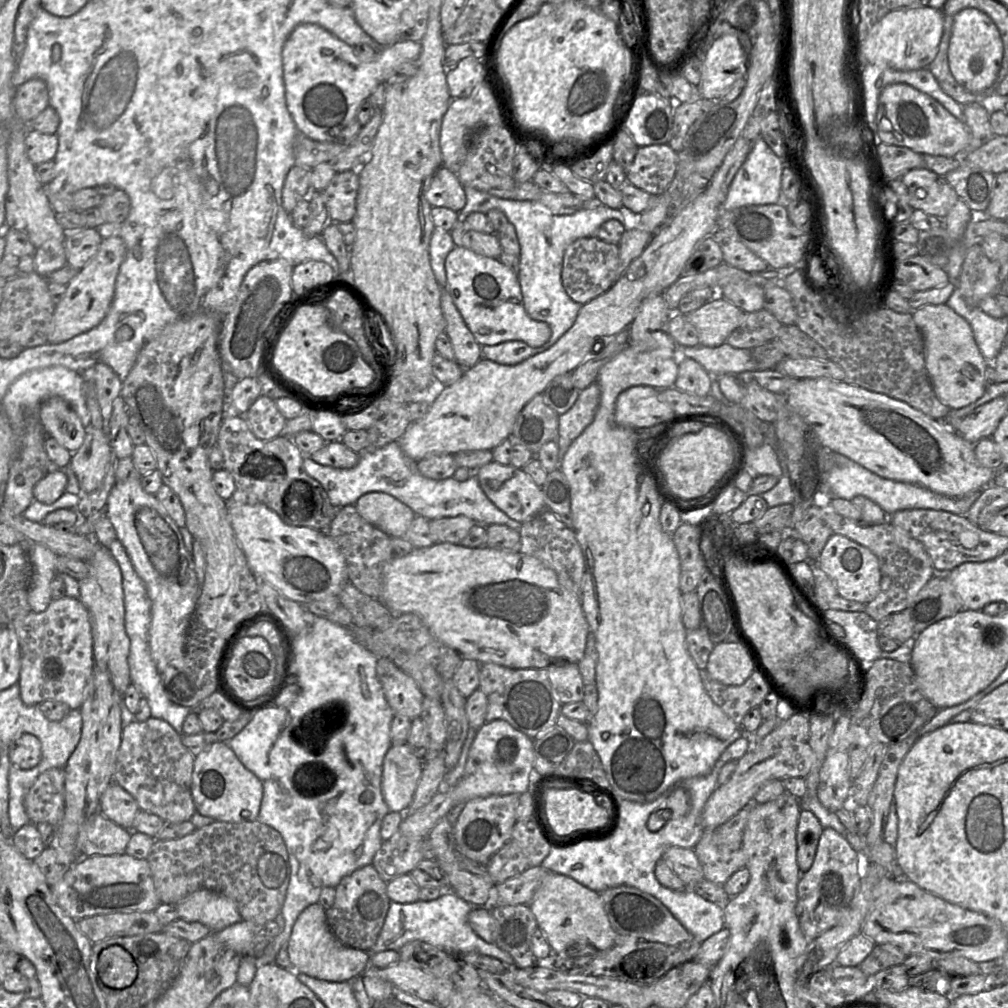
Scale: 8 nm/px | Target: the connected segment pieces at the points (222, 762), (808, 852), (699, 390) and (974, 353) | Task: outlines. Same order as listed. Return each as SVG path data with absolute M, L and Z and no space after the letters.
M216 741L195 756L191 793L196 812L222 822L257 820L263 798L261 780L238 759L227 742Z
M802 809L796 831L797 864L801 873L812 866L823 829L813 812Z
M678 358L678 375L674 388L696 396L706 396L712 390L714 377L707 372L697 361L687 358Z
M945 304L921 306L911 312L924 341L925 366L937 398L951 410L977 401L985 392L987 361L982 356L969 323Z

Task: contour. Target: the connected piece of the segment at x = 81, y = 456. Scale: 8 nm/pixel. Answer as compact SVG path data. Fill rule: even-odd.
M92 426L87 427L84 441L76 452L72 452L70 461L70 468L78 480L82 494L91 493L100 486L113 457L106 432Z

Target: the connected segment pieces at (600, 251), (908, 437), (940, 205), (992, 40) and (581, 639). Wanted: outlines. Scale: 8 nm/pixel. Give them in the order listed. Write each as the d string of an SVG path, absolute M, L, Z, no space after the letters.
M596 237L579 238L565 250L561 279L568 296L584 305L611 288L617 280L619 245L601 241Z
M825 378L814 379L799 379L799 381L790 389L786 391L784 395L778 395L784 397L784 401L795 410L801 418L809 425L812 432L818 439L818 441L825 447L829 448L833 452L839 453L850 460L856 462L867 470L877 474L882 478L889 480L904 482L922 486L940 495L948 497L963 497L975 492L981 492L988 487L999 471L999 469L990 469L983 467L976 459L974 452L974 445L964 440L959 434L952 430L943 421L935 420L923 412L914 409L909 404L891 398L885 394L869 391L865 388L849 384L845 381L834 381Z
M916 168L901 177L909 195L909 204L915 210L944 217L959 200L955 189L944 176L926 168Z
M964 8L953 19L948 64L956 81L973 93L990 87L997 79L1003 58L1003 42L994 21L983 11Z
M434 543L429 547L414 548L403 557L393 557L384 566L380 601L393 616L405 613L417 614L436 639L457 651L463 658L476 660L480 664L494 663L510 669L546 669L553 663L579 663L584 657L587 636L590 632L580 599L559 583L556 573L551 568L521 552L506 552L486 546L466 548L460 544Z

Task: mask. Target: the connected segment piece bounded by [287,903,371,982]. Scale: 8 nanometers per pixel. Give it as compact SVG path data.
M318 903L306 907L295 921L288 940L288 955L293 967L310 977L330 982L355 979L370 967L371 954L340 943L326 919L326 910Z

